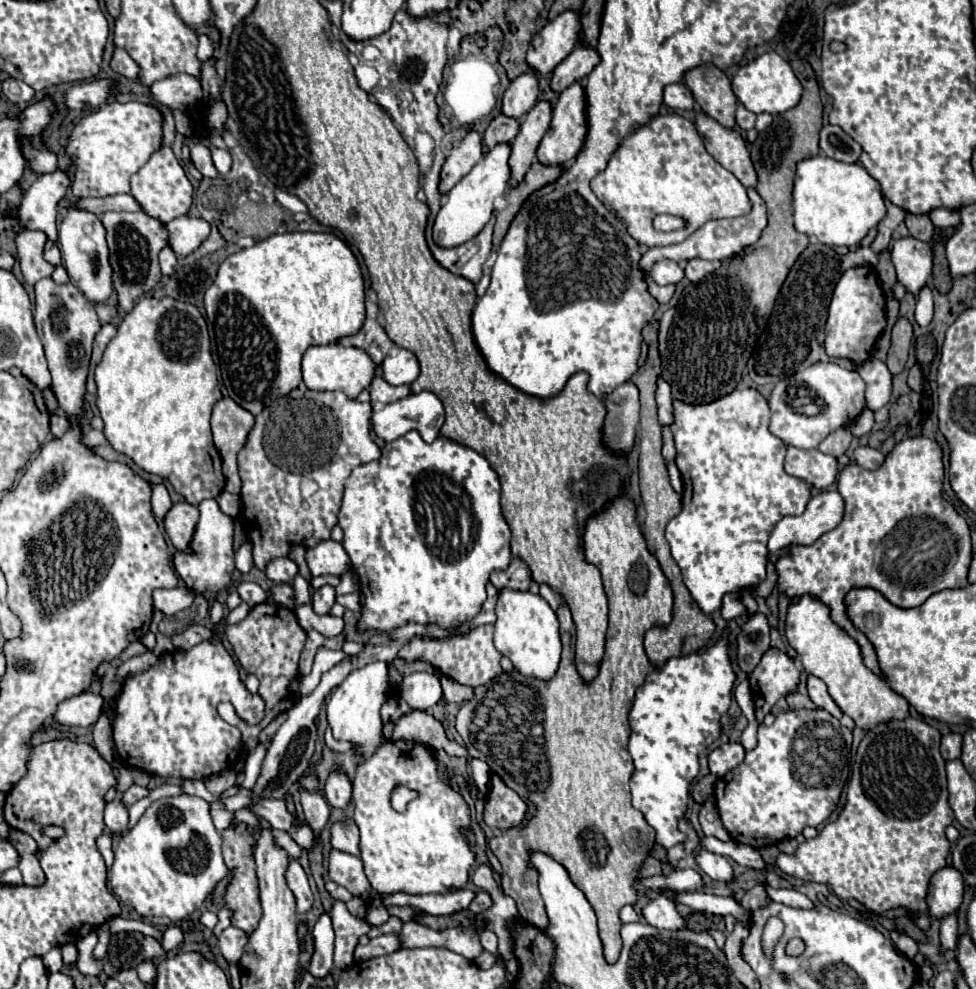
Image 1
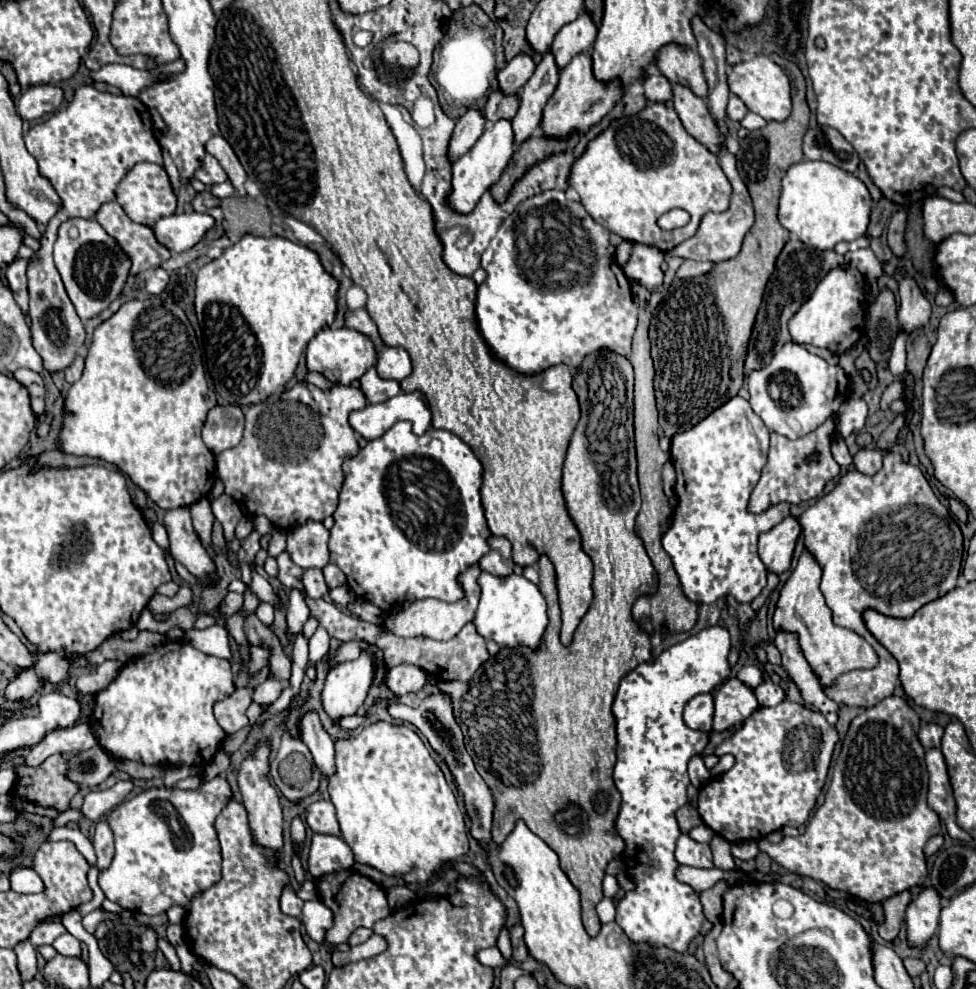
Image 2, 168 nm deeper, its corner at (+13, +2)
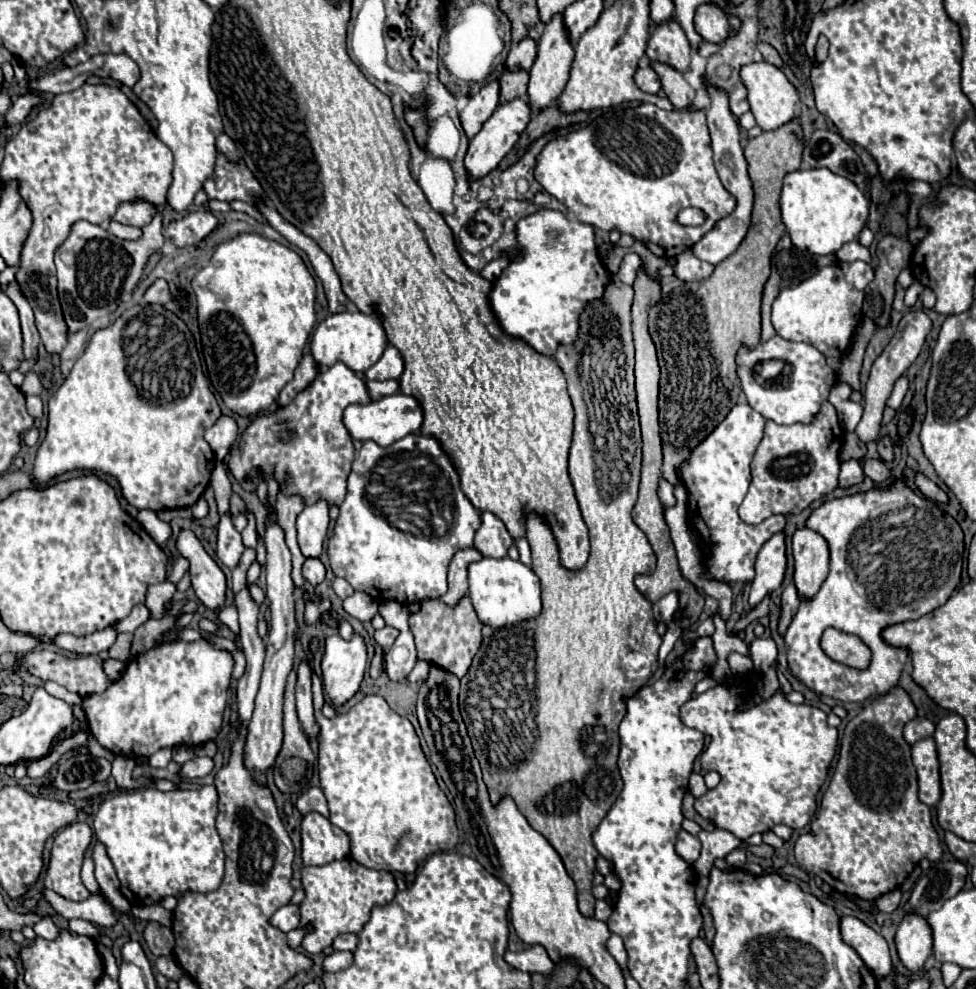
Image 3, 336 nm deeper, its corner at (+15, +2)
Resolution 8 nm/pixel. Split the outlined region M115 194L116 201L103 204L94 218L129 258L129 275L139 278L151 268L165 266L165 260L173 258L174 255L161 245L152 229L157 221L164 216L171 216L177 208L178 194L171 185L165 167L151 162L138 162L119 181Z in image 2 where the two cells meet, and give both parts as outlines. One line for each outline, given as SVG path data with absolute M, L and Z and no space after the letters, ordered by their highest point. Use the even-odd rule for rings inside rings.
M138 162L130 171L126 172L123 179L119 181L115 191L116 202L121 205L125 214L144 226L152 227L164 216L171 216L177 208L177 193L171 185L171 179L160 164L151 162Z
M116 201L103 204L95 213L94 218L105 229L105 232L117 242L118 246L122 248L125 256L129 258L131 262L129 275L131 276L139 278L151 268L165 266L165 260L169 260L169 257L173 258L174 256L169 249L165 248L157 240L152 227L133 222Z

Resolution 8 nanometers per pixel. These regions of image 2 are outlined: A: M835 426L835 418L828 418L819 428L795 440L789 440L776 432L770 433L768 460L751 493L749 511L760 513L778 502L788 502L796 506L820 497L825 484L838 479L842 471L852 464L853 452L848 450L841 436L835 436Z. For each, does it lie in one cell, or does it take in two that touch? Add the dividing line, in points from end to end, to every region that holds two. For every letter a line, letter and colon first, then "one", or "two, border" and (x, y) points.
A: two, border (835, 436), (829, 448), (832, 458), (842, 470)

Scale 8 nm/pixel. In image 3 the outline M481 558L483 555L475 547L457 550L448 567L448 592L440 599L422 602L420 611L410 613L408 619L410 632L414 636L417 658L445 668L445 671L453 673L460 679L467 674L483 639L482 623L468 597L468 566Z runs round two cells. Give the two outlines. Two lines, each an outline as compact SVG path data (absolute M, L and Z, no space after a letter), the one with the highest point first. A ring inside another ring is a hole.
M475 547L455 552L448 567L448 592L440 598L445 604L453 606L462 596L468 595L468 566L481 558L483 555Z
M468 595L462 596L453 606L448 606L441 599L425 600L420 605L420 611L410 613L408 624L414 636L419 660L445 668L445 671L453 673L460 679L467 674L483 639L482 623Z

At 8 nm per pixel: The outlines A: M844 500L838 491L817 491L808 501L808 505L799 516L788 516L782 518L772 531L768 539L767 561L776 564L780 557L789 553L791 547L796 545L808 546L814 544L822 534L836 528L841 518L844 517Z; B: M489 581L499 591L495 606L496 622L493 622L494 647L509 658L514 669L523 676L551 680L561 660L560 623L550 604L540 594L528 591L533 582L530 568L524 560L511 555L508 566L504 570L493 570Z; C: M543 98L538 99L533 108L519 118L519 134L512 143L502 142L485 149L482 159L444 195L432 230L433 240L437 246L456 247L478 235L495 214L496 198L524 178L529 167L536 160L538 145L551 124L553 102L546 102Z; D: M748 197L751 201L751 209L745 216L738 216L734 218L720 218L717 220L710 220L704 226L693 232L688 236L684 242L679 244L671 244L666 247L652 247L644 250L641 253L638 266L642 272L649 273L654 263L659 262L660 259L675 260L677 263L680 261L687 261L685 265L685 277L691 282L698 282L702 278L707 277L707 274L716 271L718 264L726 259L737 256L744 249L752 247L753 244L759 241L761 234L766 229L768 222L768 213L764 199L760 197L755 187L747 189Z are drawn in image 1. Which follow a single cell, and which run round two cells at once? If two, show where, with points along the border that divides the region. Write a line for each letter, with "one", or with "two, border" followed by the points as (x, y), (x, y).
A: one
B: two, border (498, 590), (502, 587), (509, 587), (527, 591)
C: two, border (511, 143), (511, 151), (508, 158), (510, 167), (509, 186)
D: two, border (687, 261), (694, 257), (700, 257), (719, 262)

